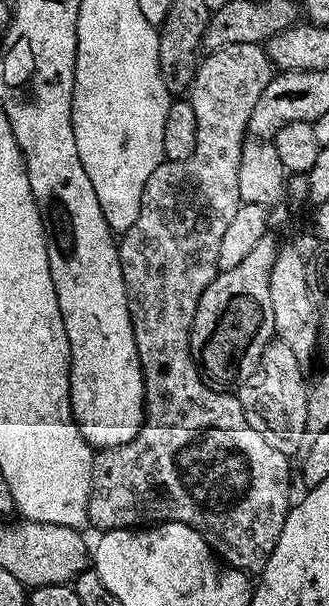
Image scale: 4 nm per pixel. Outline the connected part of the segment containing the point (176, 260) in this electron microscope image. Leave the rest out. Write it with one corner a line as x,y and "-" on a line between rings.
230,44
230,48
218,48
211,52
205,53
199,59
196,67
196,74
192,78
190,87
190,101
194,108
194,116
198,116
198,144
194,148
193,154
186,160
178,160
177,162
163,161
158,168
154,168
154,172
150,175
150,180
146,180
146,188
142,192
142,208
138,212
138,220
134,220
134,224
128,230
123,231
122,237
119,239
118,245
120,248
120,263
122,264
122,280
126,284
126,300
128,301
128,311
130,312
130,324
134,328
134,344
138,348
138,360
142,368
142,380
144,381
144,423
138,432
138,436
134,436
134,440
130,440
121,446
115,446
111,452
100,452
92,459
92,487
90,488
90,496
88,497
88,520
94,527
97,526
97,531
103,532
106,530
131,530
133,528
144,528
149,524
159,524
161,522
177,522
178,524
186,524
190,528
194,528
194,532
198,532
208,541
208,547
211,548
227,565
234,570
242,570
249,575
259,575
261,570
266,568
266,560
270,560
270,556
274,552
274,544
278,544
278,536
282,532
284,522
288,518
290,509
290,501
288,502
288,493
292,490
292,474
288,471
289,455
278,452
278,448
270,448
270,444
266,444
266,440
262,440
262,436
258,436
258,432
254,432
254,428
250,428
250,424
246,420
246,412
242,412
242,404
239,397
232,392
221,392
212,389
203,376
200,375
200,369
196,366
196,361
192,359
192,349
190,348
190,332
194,324
194,312
198,308
198,300
202,300
202,292
206,292
206,288
215,279
218,273
218,248
222,245
222,236
226,232
226,228
230,224
230,220
234,220
234,212
238,212
240,207
240,193
238,192
238,168
240,167
240,157
242,156
242,147
246,141
248,134
248,121
250,120
250,112
254,112
254,104
258,104
258,96
262,96
262,92
266,88
266,84
270,84
270,80
274,77
274,67
270,59
268,59
267,49
261,44

